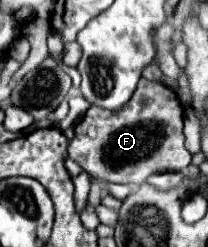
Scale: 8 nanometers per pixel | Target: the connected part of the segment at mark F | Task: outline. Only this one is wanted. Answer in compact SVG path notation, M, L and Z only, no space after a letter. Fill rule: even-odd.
M141 78L133 98L121 110L111 112L111 110L103 110L97 106L91 106L87 110L87 114L75 128L75 138L69 144L69 154L95 180L115 182L115 184L137 184L139 186L151 174L179 172L191 162L191 154L185 148L185 136L183 136L183 106L171 88L163 86L161 82L149 82Z

